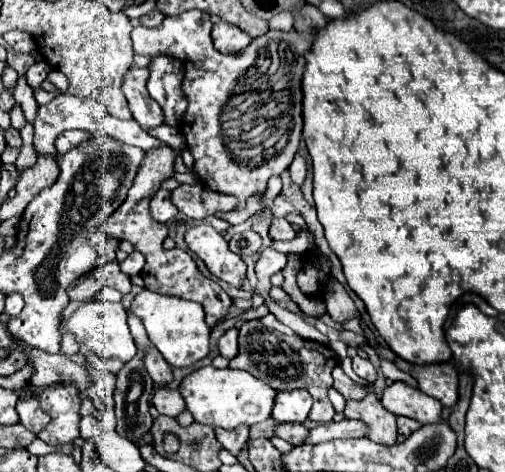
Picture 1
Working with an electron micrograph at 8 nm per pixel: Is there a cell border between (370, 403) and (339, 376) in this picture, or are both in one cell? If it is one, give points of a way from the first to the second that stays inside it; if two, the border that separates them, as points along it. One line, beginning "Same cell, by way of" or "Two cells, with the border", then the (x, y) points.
Two cells, with the border (339, 365), (354, 382), (361, 383), (361, 385), (368, 389), (368, 395), (363, 400), (347, 401)

